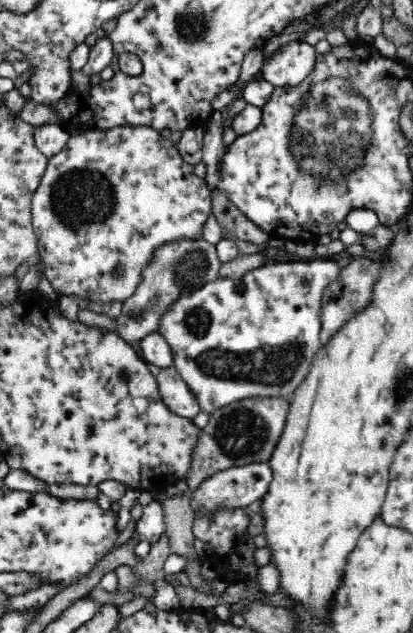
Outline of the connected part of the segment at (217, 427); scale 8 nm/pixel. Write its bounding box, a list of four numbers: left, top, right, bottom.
[185,397,288,489]

